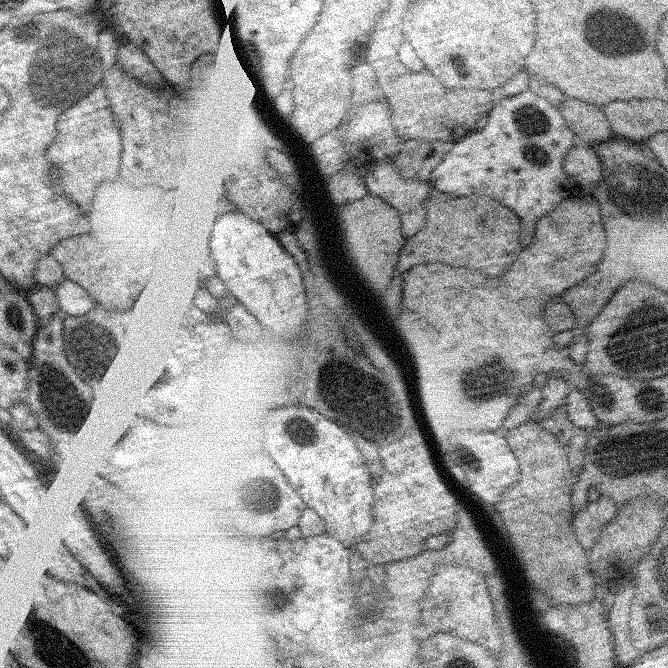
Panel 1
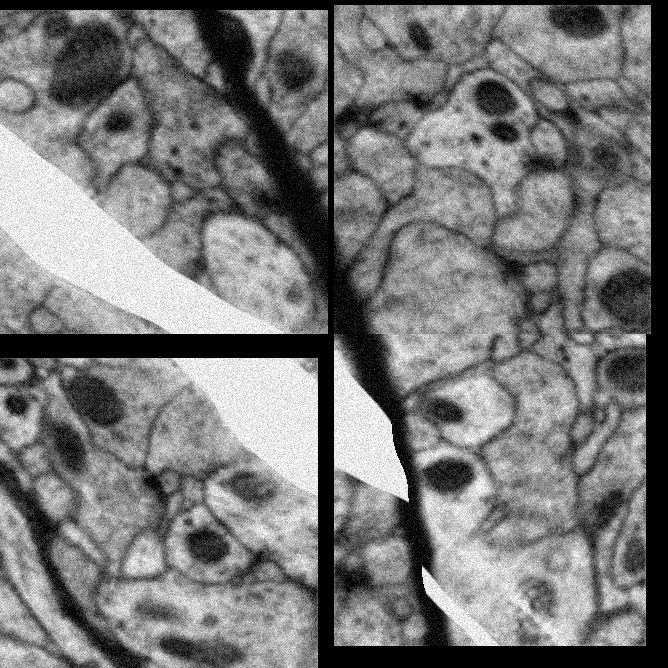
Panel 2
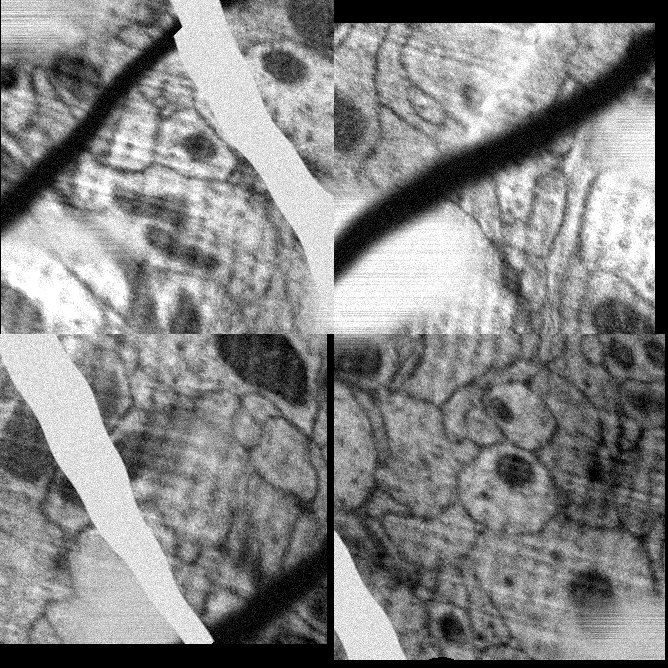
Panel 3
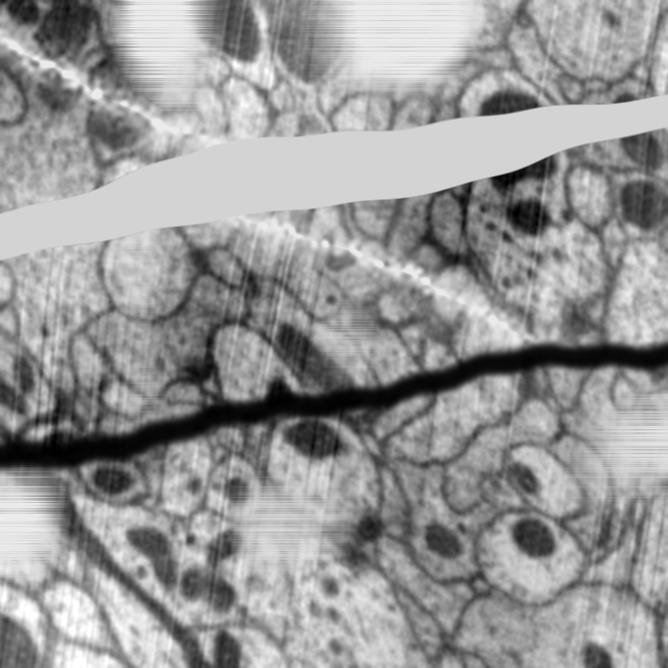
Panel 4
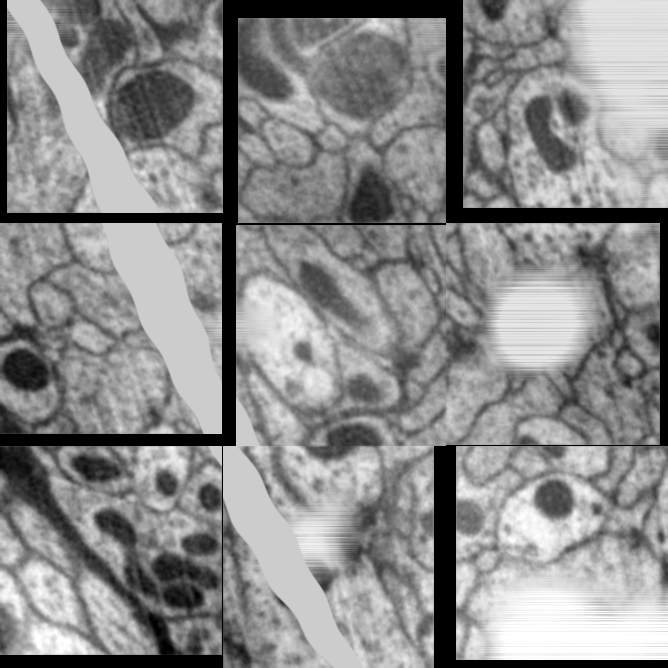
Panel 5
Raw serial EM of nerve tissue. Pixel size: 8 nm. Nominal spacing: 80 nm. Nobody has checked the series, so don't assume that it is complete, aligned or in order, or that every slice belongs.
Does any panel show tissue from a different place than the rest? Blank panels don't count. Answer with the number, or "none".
none

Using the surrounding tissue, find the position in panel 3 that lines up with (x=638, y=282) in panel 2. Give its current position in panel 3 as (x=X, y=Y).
(x=625, y=303)

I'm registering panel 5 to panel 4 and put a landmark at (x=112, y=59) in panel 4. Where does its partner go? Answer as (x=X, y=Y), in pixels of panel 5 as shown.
(x=143, y=78)

